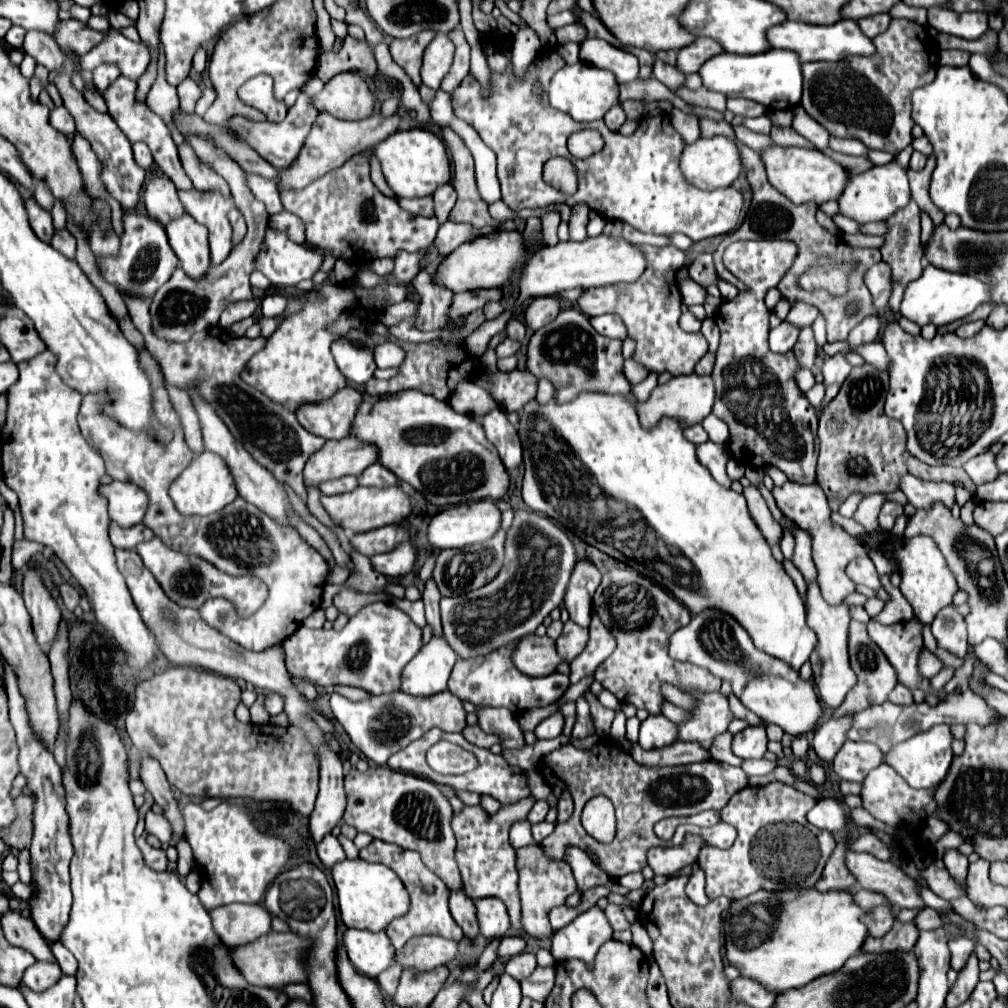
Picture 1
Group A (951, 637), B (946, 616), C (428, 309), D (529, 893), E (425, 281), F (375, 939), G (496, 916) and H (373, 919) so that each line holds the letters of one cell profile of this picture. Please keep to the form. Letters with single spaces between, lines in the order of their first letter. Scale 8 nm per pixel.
A B
C E
D
F
G
H

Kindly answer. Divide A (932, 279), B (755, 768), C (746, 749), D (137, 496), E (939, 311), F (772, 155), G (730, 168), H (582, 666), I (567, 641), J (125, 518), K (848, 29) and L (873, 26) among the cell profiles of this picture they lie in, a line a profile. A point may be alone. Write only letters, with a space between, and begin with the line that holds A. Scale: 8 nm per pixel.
A E
B
C
D J
F
G
H
I
K
L

